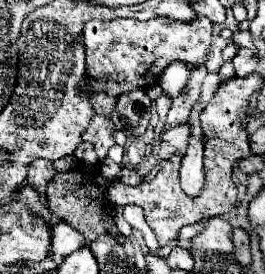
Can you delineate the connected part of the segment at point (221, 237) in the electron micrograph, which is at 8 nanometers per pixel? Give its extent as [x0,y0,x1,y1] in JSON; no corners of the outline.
[191,216,233,252]

